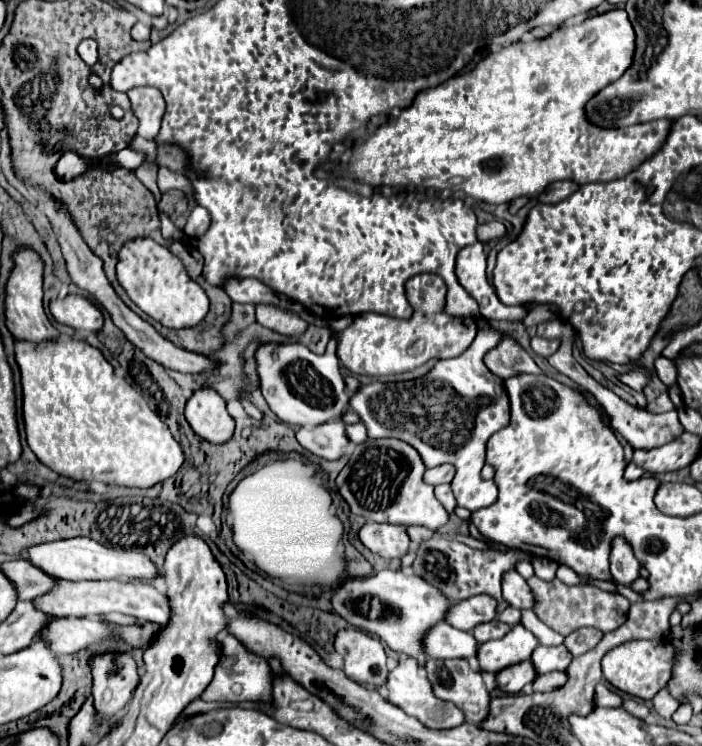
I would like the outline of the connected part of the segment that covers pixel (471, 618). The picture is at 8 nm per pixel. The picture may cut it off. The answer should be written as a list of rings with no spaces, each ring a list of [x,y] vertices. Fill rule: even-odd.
[[[477,595],[475,599],[465,599],[463,603],[453,603],[447,609],[445,623],[461,631],[473,631],[479,623],[495,619],[495,599],[489,595]]]

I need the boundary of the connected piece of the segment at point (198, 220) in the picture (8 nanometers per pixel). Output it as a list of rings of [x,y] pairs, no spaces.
[[[193,207],[191,213],[189,213],[189,217],[187,217],[187,223],[183,227],[183,233],[187,237],[195,239],[195,237],[199,237],[199,235],[203,235],[207,231],[209,223],[211,223],[209,213],[203,207]]]

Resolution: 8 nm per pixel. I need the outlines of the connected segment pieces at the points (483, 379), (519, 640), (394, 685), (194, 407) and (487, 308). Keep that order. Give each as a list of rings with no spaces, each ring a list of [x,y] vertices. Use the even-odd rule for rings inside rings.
[[[481,319],[475,339],[463,355],[437,361],[427,375],[413,381],[373,381],[361,385],[349,399],[349,405],[367,427],[369,439],[401,439],[419,451],[425,467],[451,463],[456,469],[452,492],[457,505],[469,511],[489,507],[497,501],[497,485],[495,481],[481,479],[481,467],[485,465],[487,439],[509,423],[509,399],[501,379],[487,371],[483,357],[497,347],[503,335],[505,333]]]
[[[515,625],[503,639],[487,641],[477,647],[479,669],[483,673],[497,675],[509,665],[527,661],[537,645],[539,641],[531,631],[527,631],[523,625]]]
[[[413,657],[399,659],[397,667],[387,677],[385,689],[387,689],[385,697],[389,703],[401,707],[407,715],[413,715],[415,719],[419,719],[429,729],[453,729],[453,727],[463,725],[463,721],[465,721],[465,715],[461,709],[457,709],[453,703],[435,699],[435,695],[431,695],[431,683],[427,683],[423,669],[419,667],[419,663]]]
[[[201,387],[191,395],[185,417],[193,431],[209,443],[229,441],[235,429],[235,421],[225,409],[225,399],[211,387]]]
[[[477,241],[465,249],[459,251],[457,255],[457,267],[455,267],[455,275],[459,279],[459,285],[471,295],[475,297],[475,301],[479,303],[481,315],[485,319],[513,319],[513,321],[521,321],[527,311],[523,307],[507,307],[503,305],[493,287],[487,281],[487,255],[483,245]]]

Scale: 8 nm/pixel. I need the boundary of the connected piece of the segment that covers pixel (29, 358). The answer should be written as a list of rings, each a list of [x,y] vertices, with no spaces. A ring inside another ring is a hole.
[[[15,339],[15,361],[21,371],[27,443],[37,459],[59,475],[81,481],[83,473],[89,471],[95,479],[109,485],[145,489],[169,479],[181,467],[183,453],[167,425],[149,409],[139,391],[113,373],[113,367],[97,347],[77,339],[51,339],[43,343]]]

